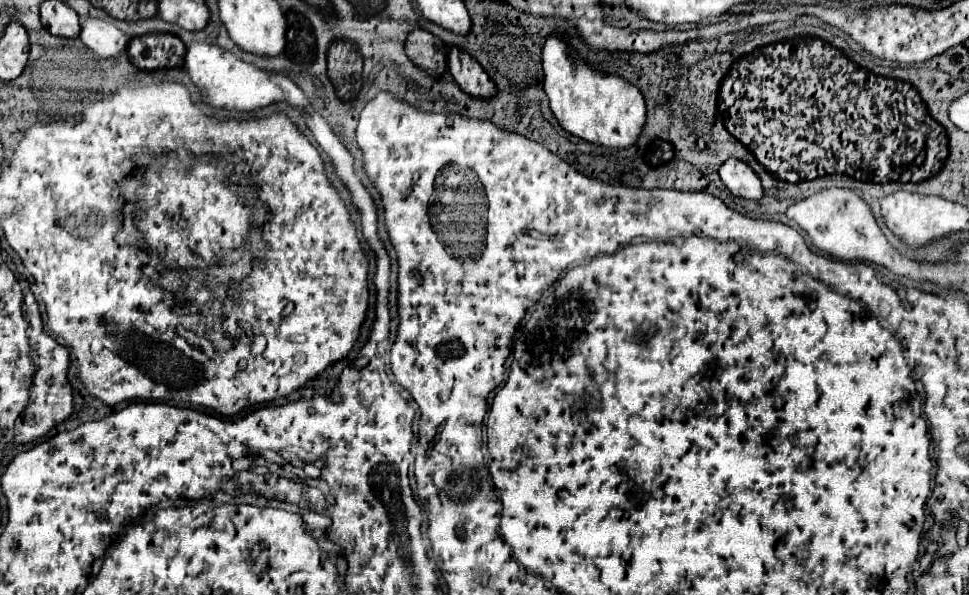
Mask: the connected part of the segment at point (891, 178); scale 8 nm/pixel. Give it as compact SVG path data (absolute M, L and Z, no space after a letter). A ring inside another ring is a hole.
M817 38L817 46L805 42L799 60L791 60L797 52L795 40L779 42L777 66L775 56L771 54L773 48L775 44L763 46L747 56L747 64L751 66L747 76L735 68L737 64L731 66L721 82L721 118L725 128L745 144L777 180L799 184L839 172L865 182L921 182L943 168L949 152L947 134L943 126L935 124L929 116L919 92L911 84L869 72L865 74L865 70L857 68L843 50L821 38ZM847 78L865 78L865 84L849 84Z

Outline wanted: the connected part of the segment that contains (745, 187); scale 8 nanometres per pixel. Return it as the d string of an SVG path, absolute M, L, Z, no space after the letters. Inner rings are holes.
M729 158L721 168L719 168L719 176L723 180L723 184L741 198L751 198L751 200L759 200L763 196L763 188L761 188L761 180L759 176L743 162L743 160L733 160Z

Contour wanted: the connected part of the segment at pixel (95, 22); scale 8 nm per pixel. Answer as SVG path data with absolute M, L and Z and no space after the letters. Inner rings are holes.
M83 18L79 38L85 46L103 58L117 56L129 42L129 38L115 24L109 24L101 18Z

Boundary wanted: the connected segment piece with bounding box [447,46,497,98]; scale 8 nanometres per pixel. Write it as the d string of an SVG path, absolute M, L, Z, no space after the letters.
M451 46L447 52L447 66L455 82L475 98L491 98L497 92L495 82L487 76L481 64L465 50Z

